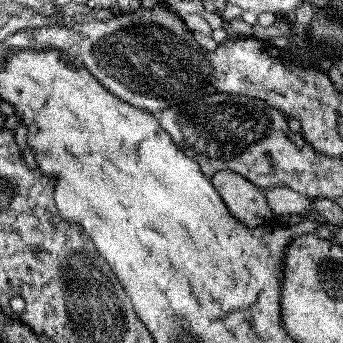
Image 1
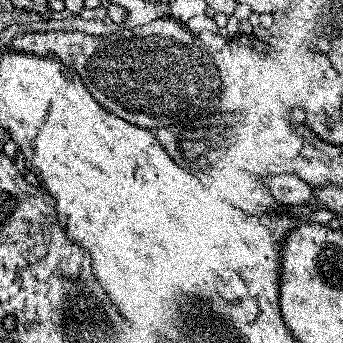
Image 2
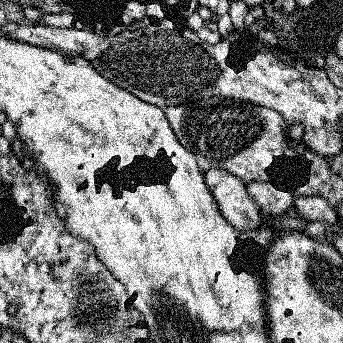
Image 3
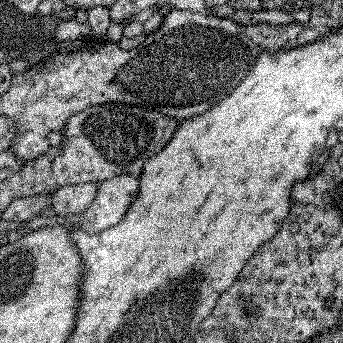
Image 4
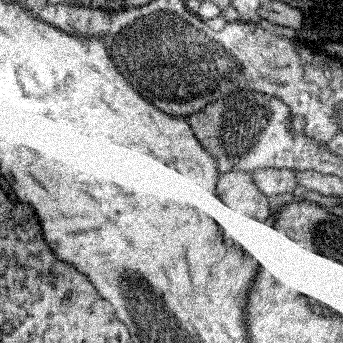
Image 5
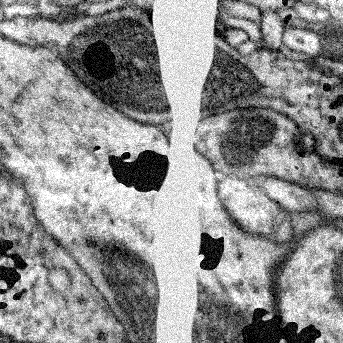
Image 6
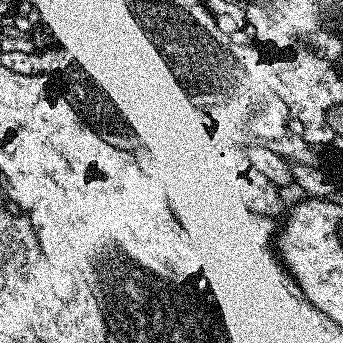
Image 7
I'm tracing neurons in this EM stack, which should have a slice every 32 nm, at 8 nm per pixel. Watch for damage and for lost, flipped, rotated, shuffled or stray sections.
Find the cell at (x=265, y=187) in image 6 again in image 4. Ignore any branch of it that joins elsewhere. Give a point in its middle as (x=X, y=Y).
(x=68, y=200)

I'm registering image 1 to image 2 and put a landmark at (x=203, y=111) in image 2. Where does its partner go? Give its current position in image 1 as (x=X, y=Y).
(x=203, y=94)

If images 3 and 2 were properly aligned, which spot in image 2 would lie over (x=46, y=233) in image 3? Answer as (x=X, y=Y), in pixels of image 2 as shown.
(x=47, y=244)

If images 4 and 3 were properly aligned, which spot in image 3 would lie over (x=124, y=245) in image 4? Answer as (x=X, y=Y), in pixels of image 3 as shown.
(x=214, y=247)

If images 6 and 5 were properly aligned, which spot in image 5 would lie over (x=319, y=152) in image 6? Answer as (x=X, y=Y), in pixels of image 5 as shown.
(x=303, y=135)

